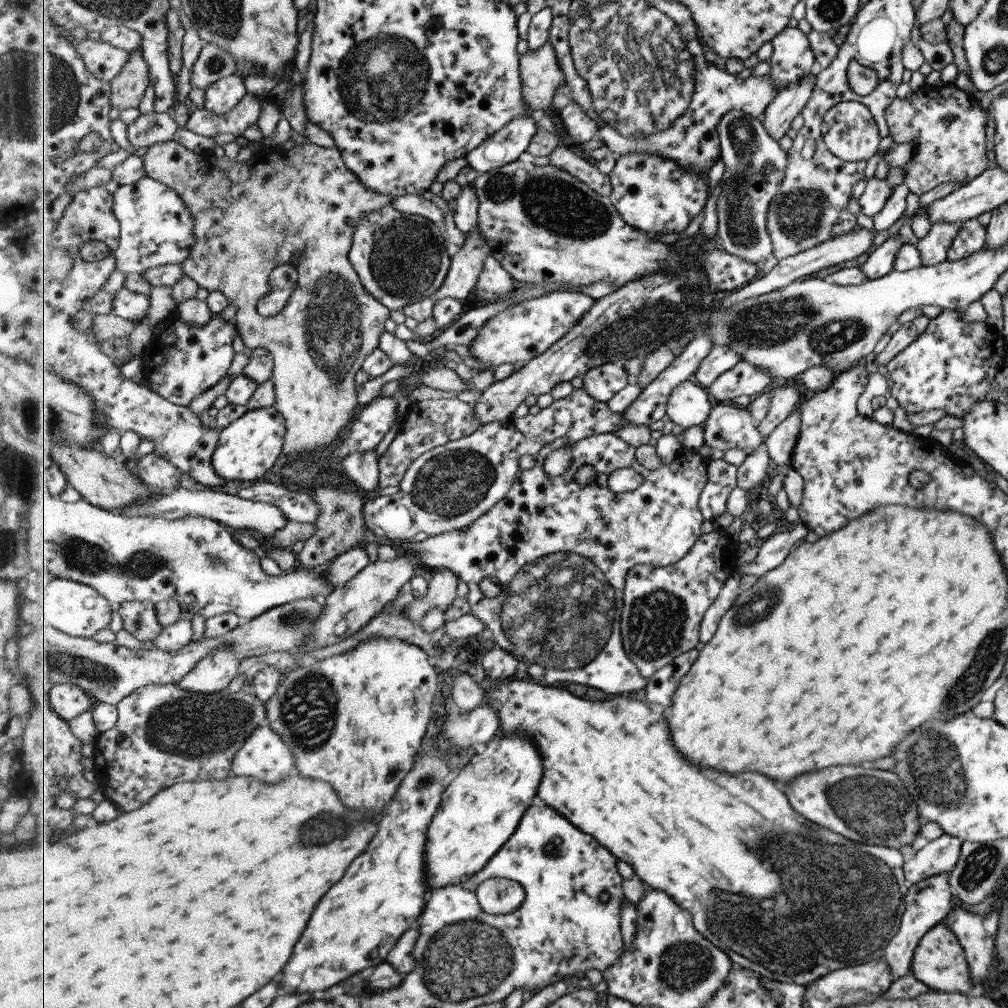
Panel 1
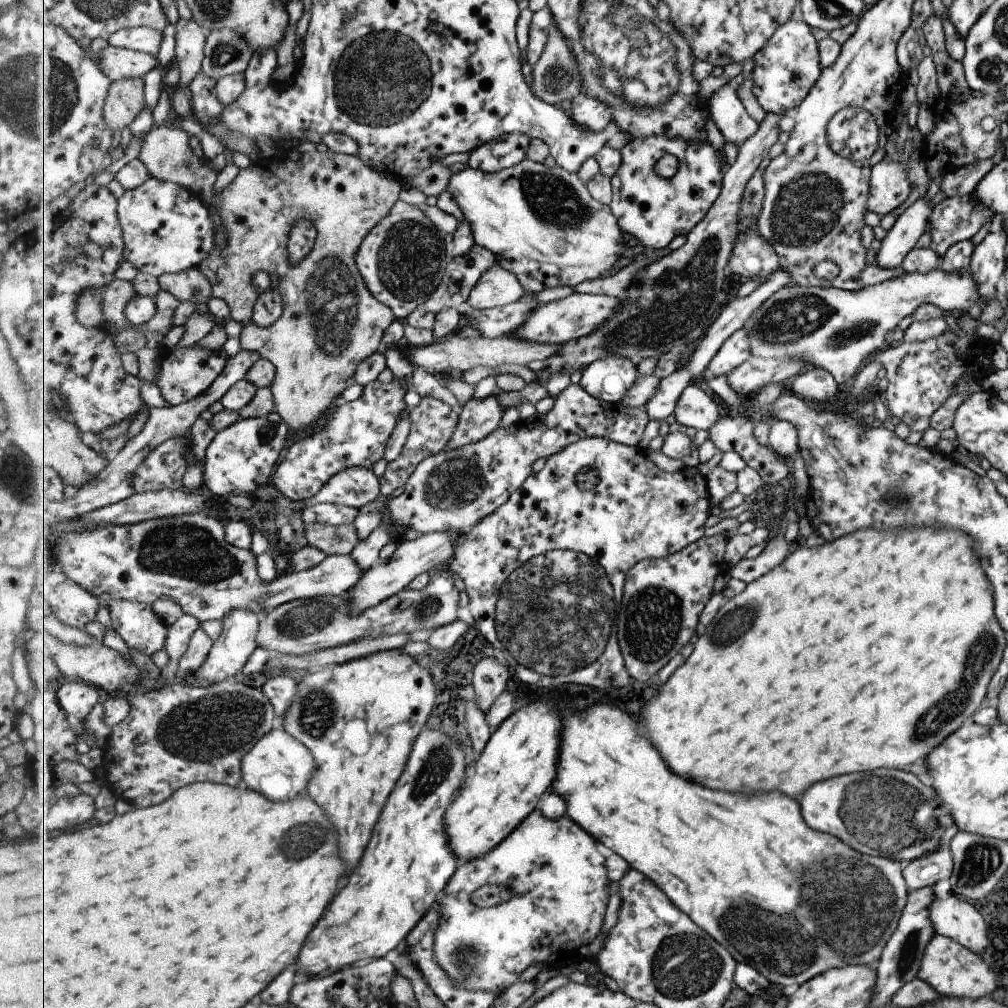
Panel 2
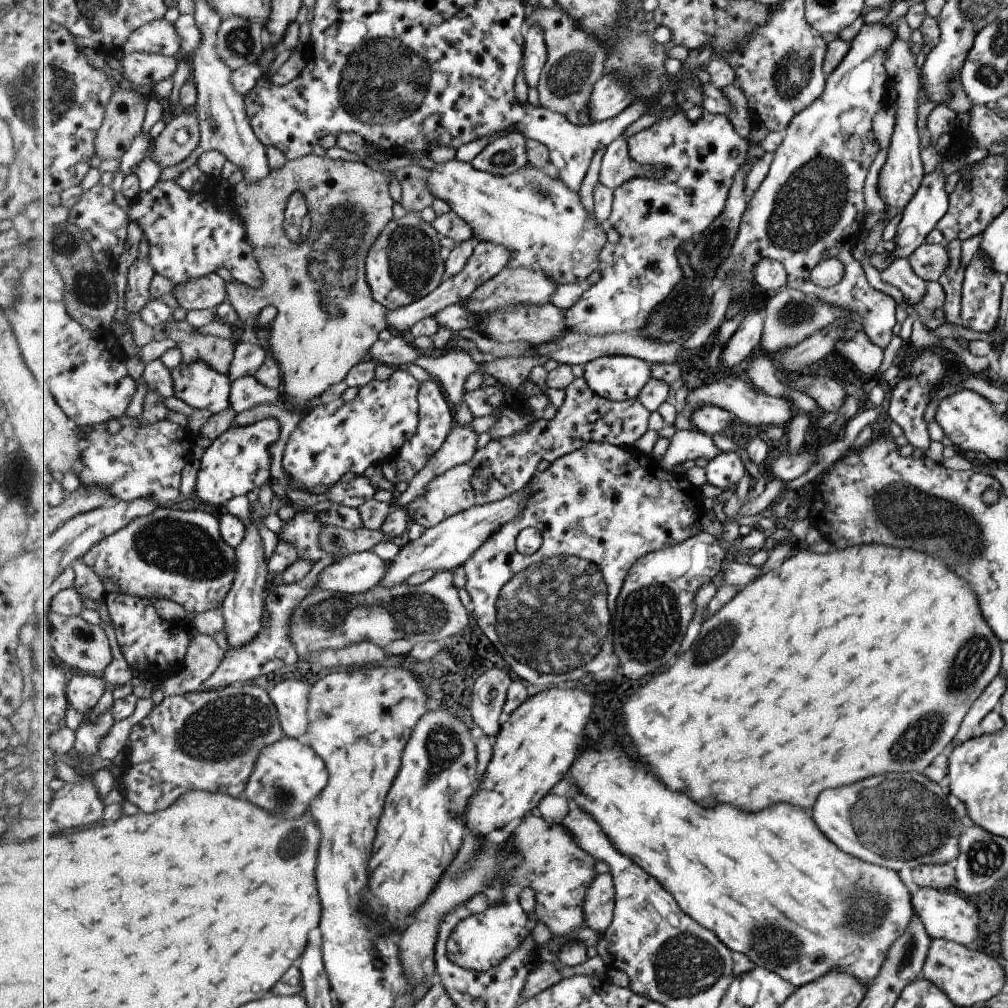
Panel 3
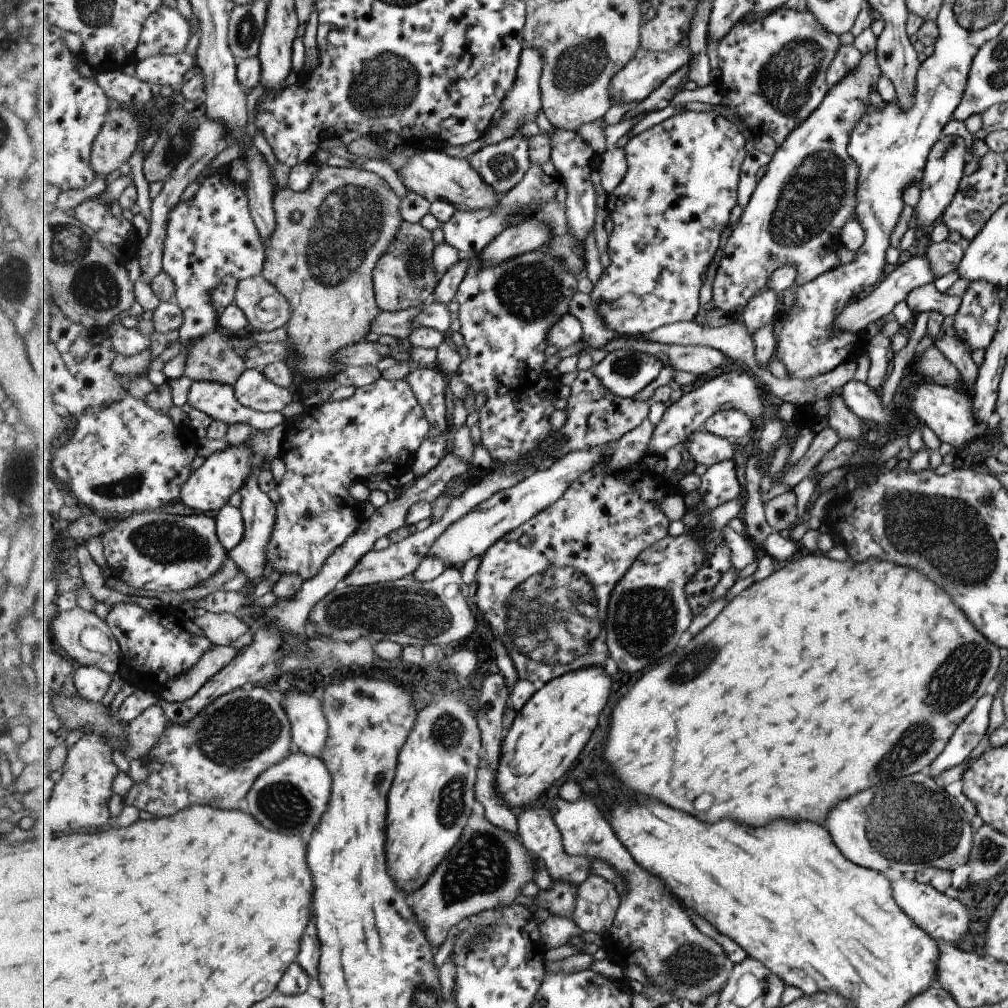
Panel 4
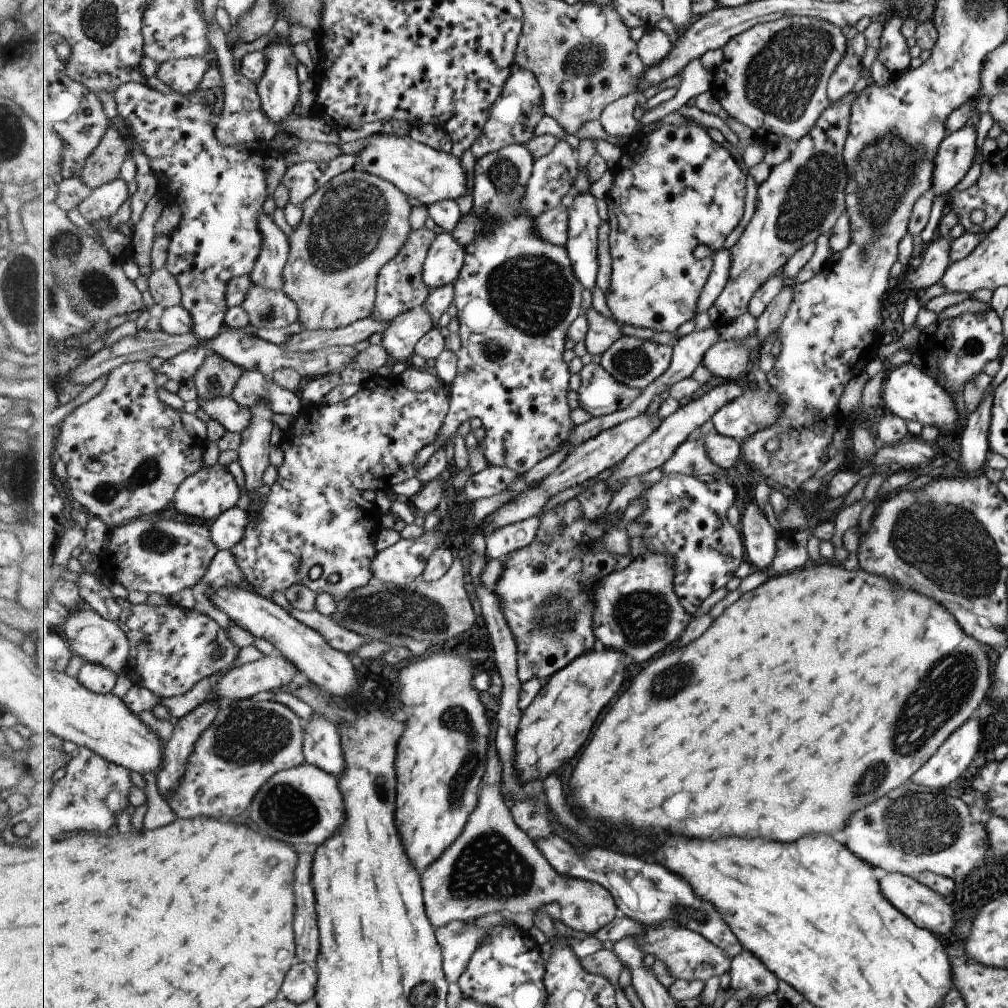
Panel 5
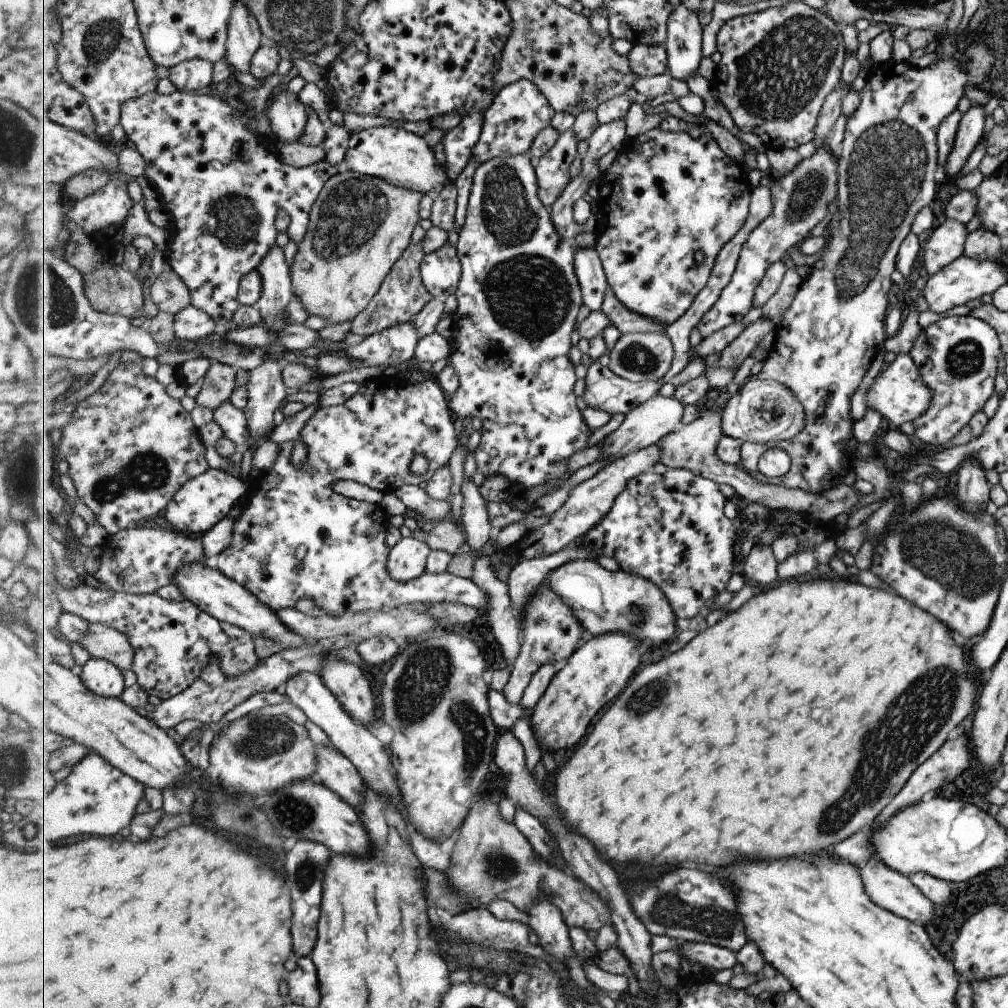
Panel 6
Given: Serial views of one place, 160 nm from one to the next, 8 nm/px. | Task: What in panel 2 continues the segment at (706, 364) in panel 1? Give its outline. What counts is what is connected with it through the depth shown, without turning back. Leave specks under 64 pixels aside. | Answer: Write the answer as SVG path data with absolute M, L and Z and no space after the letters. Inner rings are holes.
M743 328L725 341L721 350L715 355L715 358L713 358L701 377L706 382L706 380L711 380L715 376L723 376L723 374L727 376L751 355L749 334Z

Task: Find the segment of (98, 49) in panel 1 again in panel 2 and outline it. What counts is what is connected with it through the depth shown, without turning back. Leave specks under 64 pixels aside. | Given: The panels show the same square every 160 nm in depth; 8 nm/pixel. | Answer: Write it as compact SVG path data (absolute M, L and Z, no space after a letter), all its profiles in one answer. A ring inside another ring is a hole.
M107 44L97 56L100 56L97 57L99 66L112 81L143 77L157 64L152 54L117 48L111 44Z

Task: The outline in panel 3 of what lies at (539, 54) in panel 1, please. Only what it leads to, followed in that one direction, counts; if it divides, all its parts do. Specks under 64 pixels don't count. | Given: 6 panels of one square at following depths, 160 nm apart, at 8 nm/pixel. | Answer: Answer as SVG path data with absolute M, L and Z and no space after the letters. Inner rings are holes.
M538 6L528 22L531 26L541 23L548 48L548 59L536 88L541 106L559 114L569 114L575 110L583 117L588 112L597 80L609 74L607 50L597 42L595 35L586 33L579 22L557 6L552 9Z

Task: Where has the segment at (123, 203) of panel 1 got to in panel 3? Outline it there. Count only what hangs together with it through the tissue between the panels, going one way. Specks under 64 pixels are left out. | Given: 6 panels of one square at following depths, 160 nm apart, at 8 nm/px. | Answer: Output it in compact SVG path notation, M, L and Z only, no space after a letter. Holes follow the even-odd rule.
M160 181L151 190L141 191L135 200L129 201L130 211L127 213L129 220L137 222L149 246L150 263L156 273L169 277L176 285L185 284L188 280L204 278L211 275L221 266L226 267L233 278L245 283L252 289L258 289L265 282L264 272L260 262L256 259L252 244L248 240L248 230L239 214L231 203L224 211L220 211L211 188L207 193L190 193L181 185Z

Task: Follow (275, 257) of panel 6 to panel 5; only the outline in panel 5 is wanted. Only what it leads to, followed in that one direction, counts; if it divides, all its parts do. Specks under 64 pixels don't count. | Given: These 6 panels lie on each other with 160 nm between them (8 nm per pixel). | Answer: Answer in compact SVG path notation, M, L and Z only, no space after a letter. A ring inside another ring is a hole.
M263 211L260 212L260 229L264 244L251 274L252 282L273 290L283 289L282 274L290 255L288 236L277 226L273 216Z

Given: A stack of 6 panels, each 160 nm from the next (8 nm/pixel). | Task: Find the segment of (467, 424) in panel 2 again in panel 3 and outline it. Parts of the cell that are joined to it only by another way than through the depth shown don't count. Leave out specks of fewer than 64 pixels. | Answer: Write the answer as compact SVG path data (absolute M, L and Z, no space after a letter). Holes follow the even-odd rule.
M473 426L453 427L444 446L432 456L427 466L413 480L410 480L407 489L401 495L395 496L394 509L407 509L409 504L415 502L420 496L427 495L428 488L445 471L471 462L478 449L477 440L479 440L479 434L473 430Z

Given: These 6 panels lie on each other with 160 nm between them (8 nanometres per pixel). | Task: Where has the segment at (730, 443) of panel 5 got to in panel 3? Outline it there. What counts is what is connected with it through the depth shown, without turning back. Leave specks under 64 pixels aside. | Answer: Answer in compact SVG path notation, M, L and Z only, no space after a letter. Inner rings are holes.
M697 428L676 431L669 442L669 447L661 460L666 471L671 471L671 468L677 464L685 464L697 458L708 458L710 462L722 453L711 435Z

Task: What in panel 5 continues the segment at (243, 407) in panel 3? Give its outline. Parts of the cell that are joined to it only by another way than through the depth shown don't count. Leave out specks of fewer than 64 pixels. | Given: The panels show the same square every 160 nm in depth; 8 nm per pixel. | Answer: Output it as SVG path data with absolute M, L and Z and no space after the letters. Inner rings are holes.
M244 371L232 397L243 406L252 408L259 403L265 403L273 413L294 418L305 406L302 397L297 396L296 392L280 387L259 371Z

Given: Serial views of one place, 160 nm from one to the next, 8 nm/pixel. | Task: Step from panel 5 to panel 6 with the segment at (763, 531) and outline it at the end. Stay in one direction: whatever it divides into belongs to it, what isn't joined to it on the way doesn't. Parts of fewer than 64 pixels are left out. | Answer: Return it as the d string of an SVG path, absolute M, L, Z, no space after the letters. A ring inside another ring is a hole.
M755 542L750 553L743 560L743 575L749 580L755 580L761 586L775 586L780 582L777 558L773 554L771 545L760 545Z

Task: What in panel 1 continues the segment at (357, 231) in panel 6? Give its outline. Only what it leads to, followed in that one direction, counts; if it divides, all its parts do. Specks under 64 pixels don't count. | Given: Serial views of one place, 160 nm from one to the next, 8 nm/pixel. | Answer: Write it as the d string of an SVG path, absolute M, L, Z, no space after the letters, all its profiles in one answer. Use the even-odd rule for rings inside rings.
M172 139L169 142L163 142L163 144L149 146L145 156L143 156L143 160L148 176L175 190L181 196L181 200L185 200L185 204L192 209L193 216L196 217L197 244L193 246L193 254L182 264L186 276L193 278L200 288L206 289L209 293L223 292L230 303L237 308L235 326L245 347L248 350L265 348L274 360L274 376L272 380L277 398L275 406L283 414L287 428L282 456L287 456L287 458L301 458L303 454L313 455L314 457L321 456L321 454L324 454L324 450L329 449L331 444L335 444L335 441L340 440L346 434L350 422L354 420L353 414L355 414L355 410L359 406L359 400L357 400L358 386L355 384L355 376L364 367L365 360L368 360L369 356L372 356L373 352L380 348L381 336L385 332L385 322L396 316L389 310L387 305L383 305L365 289L365 286L361 283L360 274L357 273L350 260L350 252L354 242L353 236L356 235L356 228L361 220L365 216L369 216L371 212L383 210L389 204L393 204L393 196L387 196L387 194L381 194L381 192L373 192L373 188L365 185L364 181L345 163L344 154L341 153L340 149L336 147L321 148L321 146L315 146L315 144L310 144L309 142L295 145L291 150L264 146L249 162L237 162L234 159L216 159L210 152L199 155L197 152L189 150L187 146L183 146L181 142ZM297 255L299 256L299 264L297 266L298 287L292 292L289 304L287 304L287 307L281 314L264 318L258 312L258 304L263 296L272 291L268 285L271 270L283 264L291 263Z

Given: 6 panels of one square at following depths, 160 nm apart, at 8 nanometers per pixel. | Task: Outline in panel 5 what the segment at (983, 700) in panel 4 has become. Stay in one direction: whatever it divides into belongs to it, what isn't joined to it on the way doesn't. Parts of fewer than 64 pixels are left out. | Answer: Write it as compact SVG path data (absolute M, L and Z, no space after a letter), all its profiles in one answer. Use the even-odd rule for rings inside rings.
M976 718L967 719L945 739L933 756L911 776L911 782L941 790L953 782L973 760L978 750L982 728Z

